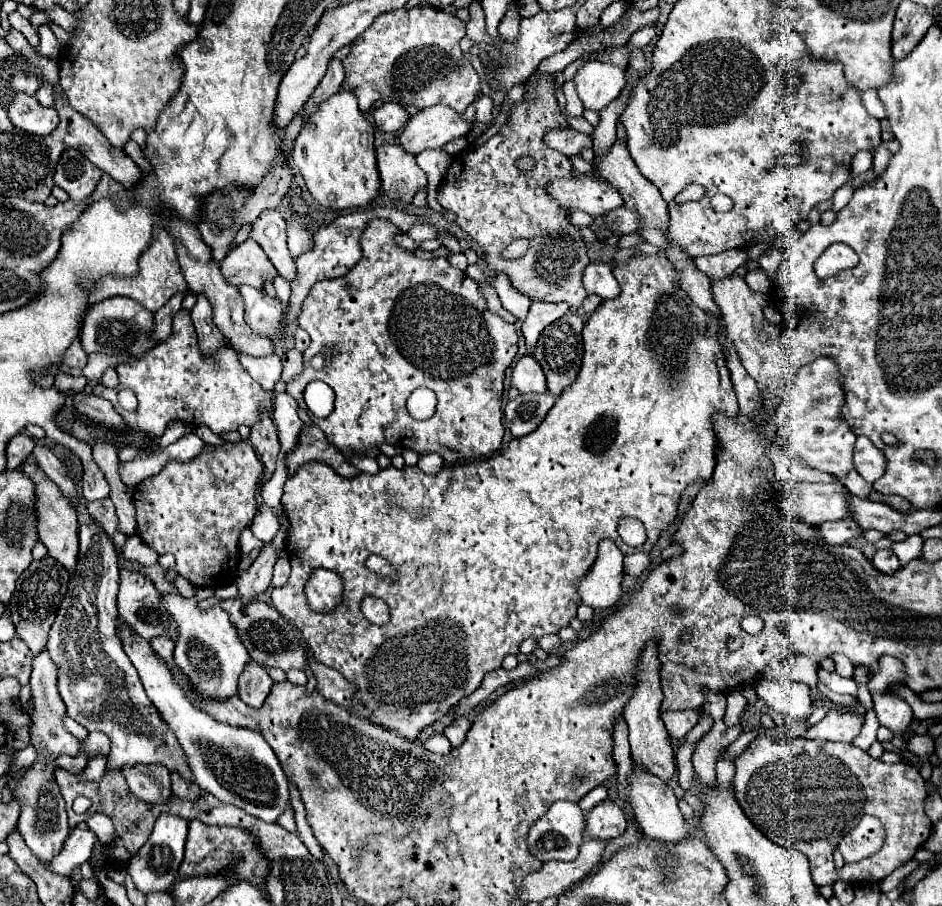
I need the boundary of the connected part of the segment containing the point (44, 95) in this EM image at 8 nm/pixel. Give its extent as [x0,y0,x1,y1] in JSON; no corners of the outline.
[35,82,55,106]

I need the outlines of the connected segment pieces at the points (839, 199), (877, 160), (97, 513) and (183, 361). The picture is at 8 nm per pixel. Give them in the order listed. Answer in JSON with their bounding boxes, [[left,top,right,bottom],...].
[[833,178,853,212],[873,140,899,174],[87,498,125,546],[93,310,273,438]]

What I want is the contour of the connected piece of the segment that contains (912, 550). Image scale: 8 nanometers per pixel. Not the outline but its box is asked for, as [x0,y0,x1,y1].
[891,534,923,566]

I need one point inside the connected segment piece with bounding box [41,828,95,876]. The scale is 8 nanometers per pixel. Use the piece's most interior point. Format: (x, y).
(77, 849)

